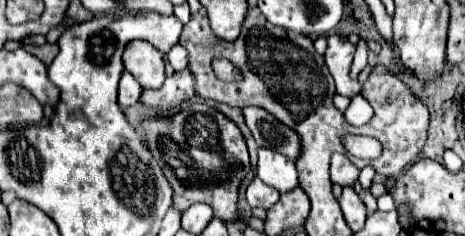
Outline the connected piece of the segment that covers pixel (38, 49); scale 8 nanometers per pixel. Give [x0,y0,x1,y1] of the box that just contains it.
[27,42,59,67]

